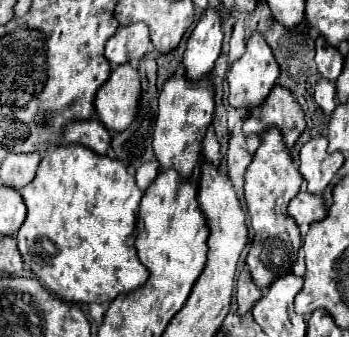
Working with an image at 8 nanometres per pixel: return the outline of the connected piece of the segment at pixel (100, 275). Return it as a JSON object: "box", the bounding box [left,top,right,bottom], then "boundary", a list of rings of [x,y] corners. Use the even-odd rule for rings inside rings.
{"box":[17,144,149,304],"boundary":[[[59,144],[53,146],[51,150],[47,150],[47,154],[43,156],[39,168],[37,168],[37,176],[33,178],[31,184],[27,184],[21,190],[21,196],[25,198],[27,204],[27,218],[23,222],[23,226],[19,228],[17,234],[17,242],[19,242],[19,252],[23,256],[23,262],[33,270],[33,274],[59,298],[67,300],[67,302],[75,302],[75,304],[91,304],[91,302],[111,302],[115,296],[123,294],[123,292],[131,292],[139,286],[143,286],[149,278],[149,272],[145,270],[145,266],[139,262],[137,258],[137,250],[135,250],[135,220],[137,220],[137,208],[141,202],[143,192],[137,188],[135,184],[135,176],[131,176],[125,168],[125,164],[121,160],[113,160],[109,156],[99,156],[93,150],[87,150],[81,144]]]}

